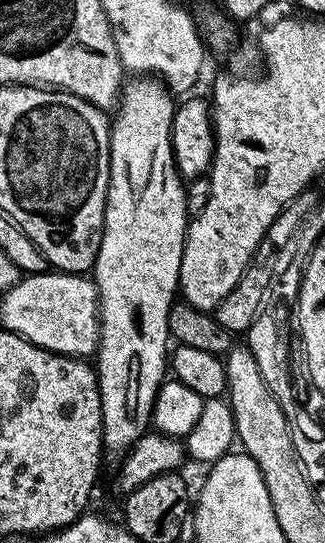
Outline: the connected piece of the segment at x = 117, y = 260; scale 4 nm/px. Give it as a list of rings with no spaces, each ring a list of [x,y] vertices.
[[[132,77],[125,82],[120,101],[114,111],[114,118],[110,123],[112,140],[110,141],[110,181],[108,182],[108,200],[104,210],[104,236],[96,254],[94,268],[94,282],[98,296],[98,314],[100,316],[100,342],[94,356],[94,370],[100,381],[100,400],[102,401],[102,421],[104,422],[104,445],[109,452],[127,452],[128,448],[137,443],[149,430],[152,423],[152,409],[155,405],[156,395],[160,386],[166,379],[166,368],[170,363],[170,336],[168,333],[168,314],[178,295],[180,285],[180,266],[182,265],[182,249],[184,248],[184,235],[188,232],[190,216],[186,209],[185,180],[180,178],[176,170],[176,158],[172,152],[172,118],[176,112],[177,104],[172,103],[173,96],[163,82],[152,77]]]

